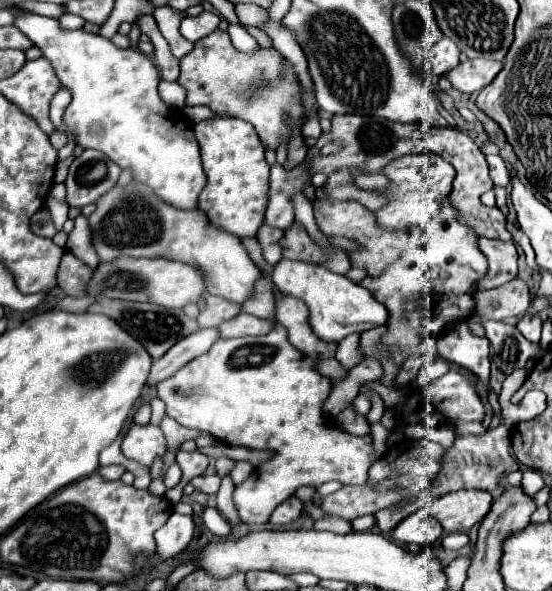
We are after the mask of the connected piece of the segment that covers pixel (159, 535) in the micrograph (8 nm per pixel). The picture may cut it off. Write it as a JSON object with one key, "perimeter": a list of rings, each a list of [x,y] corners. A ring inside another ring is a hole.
{"perimeter":[[[173,512],[169,516],[169,520],[155,532],[155,542],[157,542],[157,554],[161,554],[161,558],[173,558],[179,552],[183,552],[191,538],[193,538],[193,518],[191,516],[183,516]]]}

